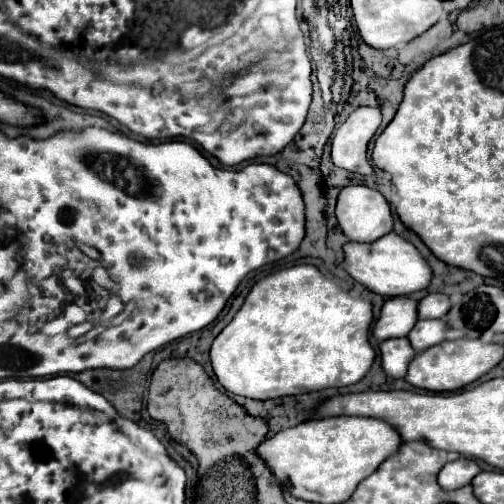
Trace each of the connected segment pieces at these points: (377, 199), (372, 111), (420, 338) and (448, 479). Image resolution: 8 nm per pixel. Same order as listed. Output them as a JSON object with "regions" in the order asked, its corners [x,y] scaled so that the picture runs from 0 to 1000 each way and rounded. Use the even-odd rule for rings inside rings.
{"regions":[[[[730,369],[679,373],[663,425],[698,480],[742,480],[778,456],[778,421],[766,393]]],[[[706,214],[659,274],[659,321],[694,341],[738,345],[726,302],[754,242],[758,226],[750,214]]],[[[829,635],[817,659],[810,663],[810,675],[825,698],[845,694],[853,687],[865,687],[885,667],[885,639],[881,635]]],[[[909,909],[909,913],[885,921],[873,933],[869,960],[881,972],[905,972],[905,968],[929,964],[948,937],[952,937],[952,925],[940,913],[933,913],[933,909]]]]}

